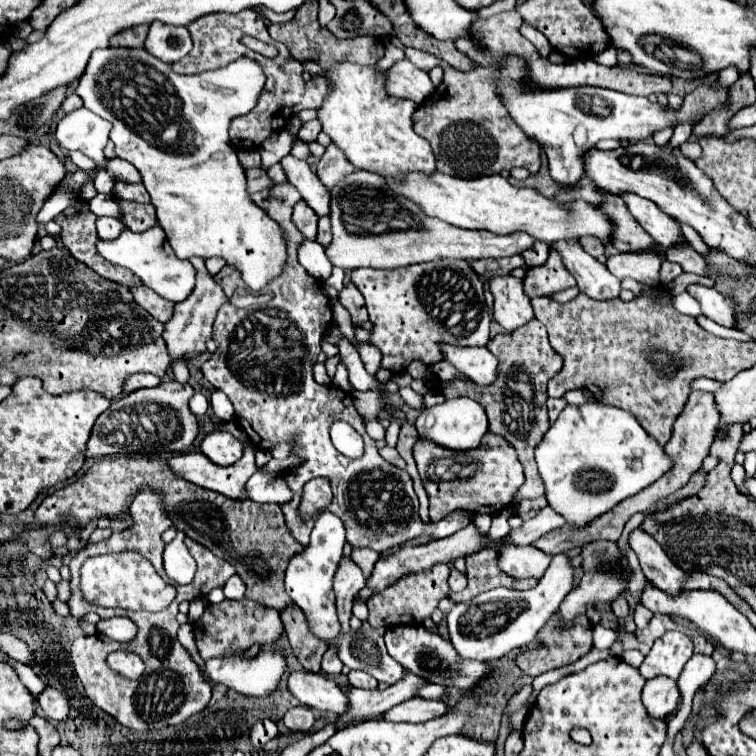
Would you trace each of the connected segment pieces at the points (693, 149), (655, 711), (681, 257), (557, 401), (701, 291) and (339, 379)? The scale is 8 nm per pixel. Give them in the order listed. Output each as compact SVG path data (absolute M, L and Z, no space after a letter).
M687 141L681 144L679 149L687 158L691 158L691 160L695 160L697 156L701 156L702 154L702 148L698 141Z
M667 676L651 678L643 688L643 704L653 718L663 720L665 716L671 716L677 710L679 698L681 694L677 690L677 682Z
M683 244L681 250L679 250L679 246L667 249L666 259L679 264L685 272L695 272L697 276L707 276L707 270L709 270L707 262L689 244Z
M549 398L547 400L547 408L549 408L549 420L557 420L557 416L561 414L561 410L567 406L565 398Z
M691 284L687 286L687 292L701 304L703 314L711 320L715 320L721 326L727 328L737 328L735 320L735 300L729 294L721 294L713 288L705 288L701 284Z
M339 362L337 366L337 374L335 374L335 380L333 380L335 386L339 386L341 390L349 390L349 380L347 380L347 366L343 362Z

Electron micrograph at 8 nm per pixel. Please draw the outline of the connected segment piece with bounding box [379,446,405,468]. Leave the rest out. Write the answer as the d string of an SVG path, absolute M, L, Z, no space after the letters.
M385 446L385 448L381 448L379 450L379 454L387 460L387 462L391 462L393 466L399 466L399 468L405 468L405 460L399 456L399 452L395 450L395 448L391 448L391 446Z

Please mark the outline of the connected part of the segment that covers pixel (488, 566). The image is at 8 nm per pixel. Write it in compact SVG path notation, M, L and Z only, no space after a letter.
M501 548L485 549L485 552L477 552L471 554L467 558L467 588L461 592L451 592L447 594L447 598L451 598L453 602L469 602L473 600L477 594L497 588L497 586L505 586L505 588L533 588L537 584L537 580L517 580L509 574L505 574L503 570L499 570L497 565L497 556Z

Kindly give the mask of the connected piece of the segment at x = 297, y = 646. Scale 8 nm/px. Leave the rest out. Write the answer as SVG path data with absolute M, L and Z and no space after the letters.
M289 604L285 610L281 610L281 620L285 626L285 632L289 636L293 654L297 656L303 670L319 672L321 670L321 658L327 650L325 642L315 638L307 626L305 614L295 606Z

